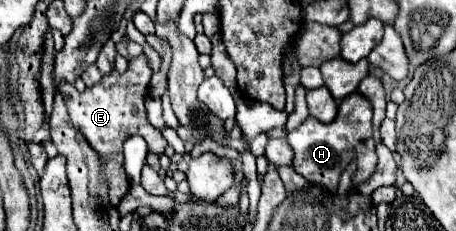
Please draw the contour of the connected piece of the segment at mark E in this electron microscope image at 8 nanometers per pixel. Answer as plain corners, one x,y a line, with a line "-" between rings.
139,55
139,57
129,59
129,67
125,73
113,71
109,75
103,75
103,79
97,85
87,87
83,93
77,91
75,85
69,85
67,81
61,81
61,85
57,85
57,89
61,89
61,95
65,97
69,119
73,121
73,125
79,127
85,141
89,141
91,149
95,149
95,153
99,155
101,169
103,169
103,175
107,179
107,187
109,187
111,205
119,205
121,197
129,191
129,179
123,169
125,139
131,135
143,135
143,139
152,145
148,146
148,151
156,155
163,153
167,147
167,141
161,137
159,129
155,129
147,121
147,113
145,113
145,105
143,105
145,97
147,97
151,73
153,71
149,67
147,57

